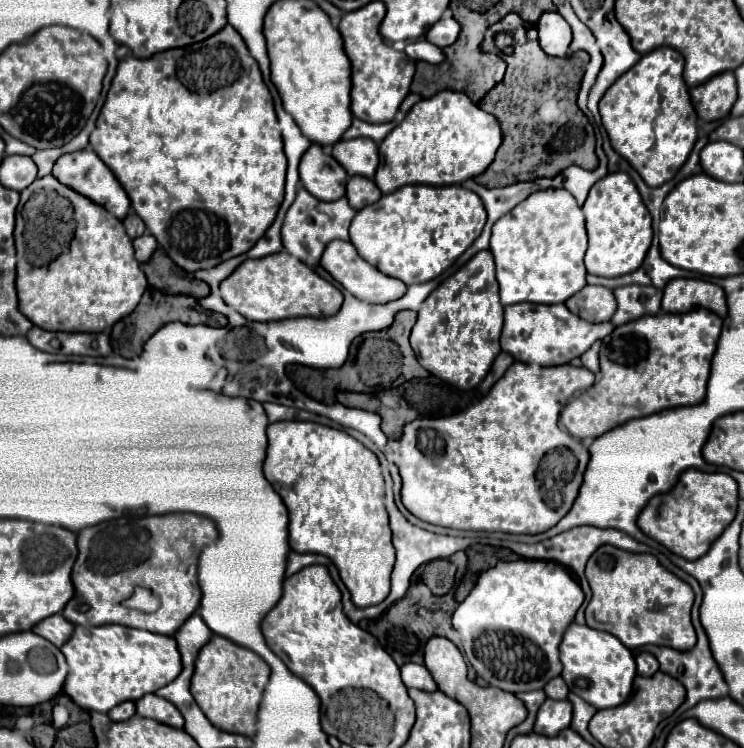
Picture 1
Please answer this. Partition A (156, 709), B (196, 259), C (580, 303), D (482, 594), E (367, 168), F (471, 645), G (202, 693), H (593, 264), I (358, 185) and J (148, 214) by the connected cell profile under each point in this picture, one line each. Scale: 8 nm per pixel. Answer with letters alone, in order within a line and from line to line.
A
B J
C
D F
E
G
H
I

